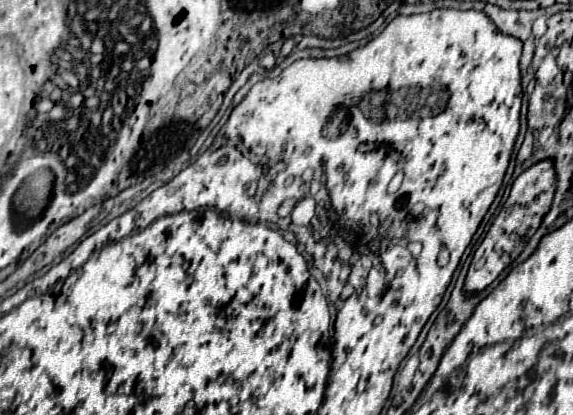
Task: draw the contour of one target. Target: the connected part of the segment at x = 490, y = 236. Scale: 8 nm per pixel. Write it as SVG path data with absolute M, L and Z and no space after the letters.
M549 159L535 163L533 167L523 171L513 181L509 199L505 201L505 205L499 211L497 219L493 221L489 233L485 235L479 249L475 251L475 257L473 257L473 263L467 271L465 287L463 287L463 291L467 295L475 295L475 293L483 291L485 287L489 287L501 275L501 271L519 257L519 253L525 249L525 243L535 235L535 231L541 225L541 219L549 211L551 201L553 201L553 193L555 193L555 169Z

